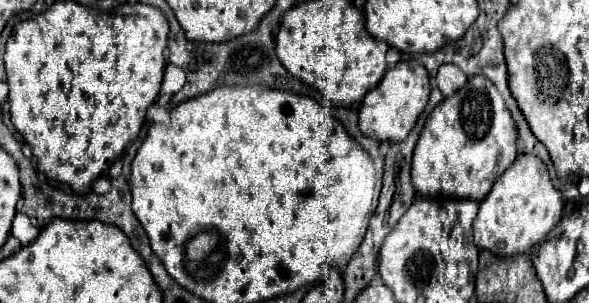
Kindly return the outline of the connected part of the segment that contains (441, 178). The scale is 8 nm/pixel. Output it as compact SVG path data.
M472 77L430 113L412 159L412 185L422 197L482 201L498 175L516 159L516 127L498 89L486 77Z

